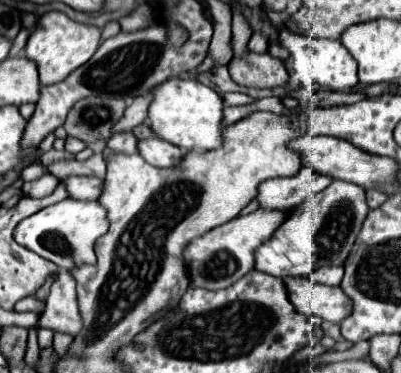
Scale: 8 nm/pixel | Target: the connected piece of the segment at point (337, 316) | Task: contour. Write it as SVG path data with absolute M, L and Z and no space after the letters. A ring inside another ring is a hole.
M283 278L283 282L293 306L307 316L313 314L339 324L353 310L353 302L339 286L323 286L311 278Z

